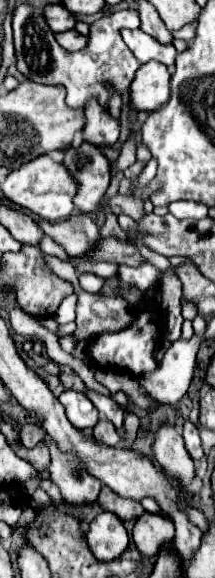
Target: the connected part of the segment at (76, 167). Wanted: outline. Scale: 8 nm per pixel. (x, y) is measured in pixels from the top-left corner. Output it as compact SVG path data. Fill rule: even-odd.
M83 143L83 147L79 149L69 147L65 151L63 163L79 183L79 191L73 203L83 213L95 211L101 205L101 199L109 187L109 173L111 173L109 161L95 145Z

